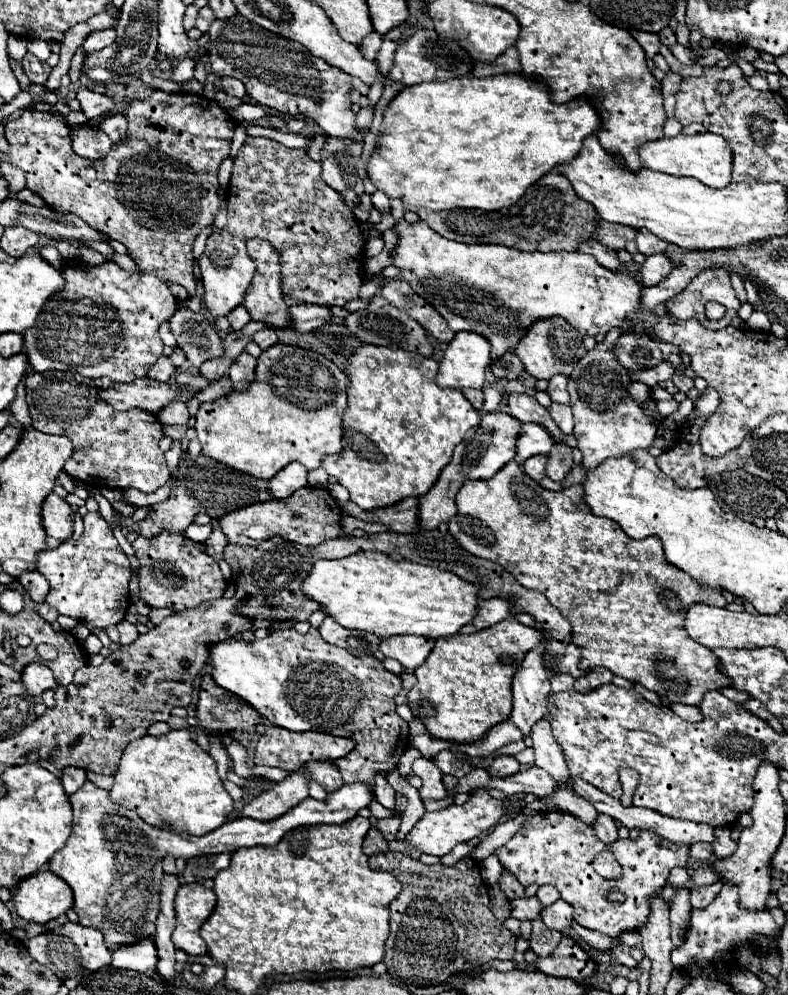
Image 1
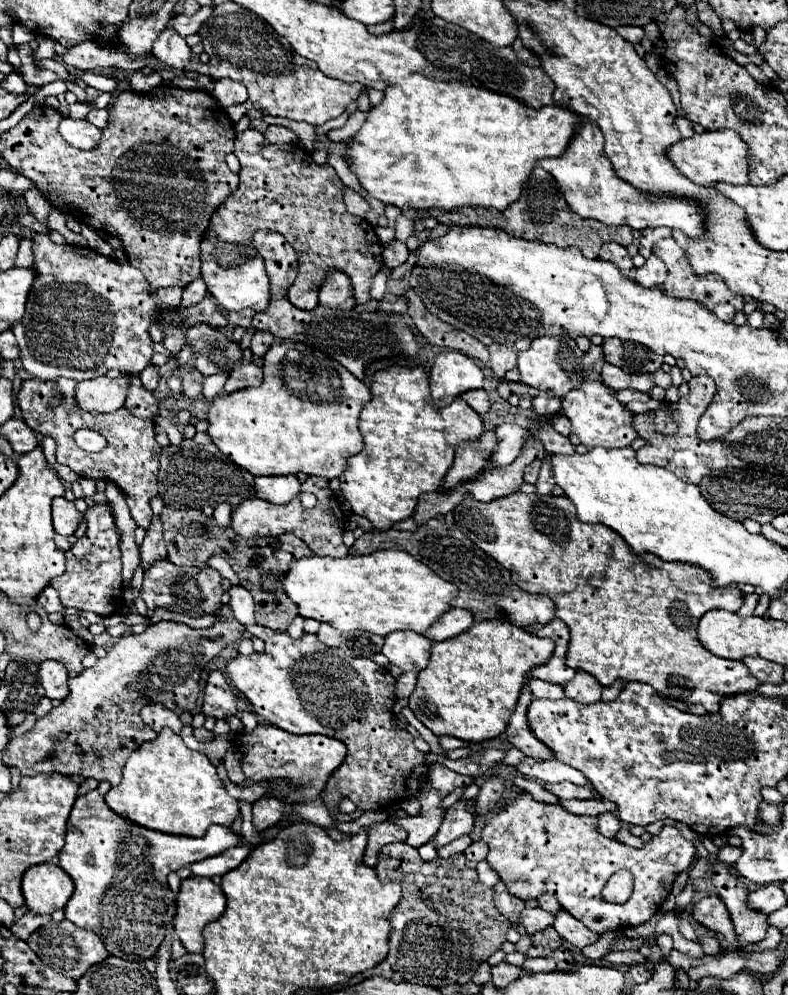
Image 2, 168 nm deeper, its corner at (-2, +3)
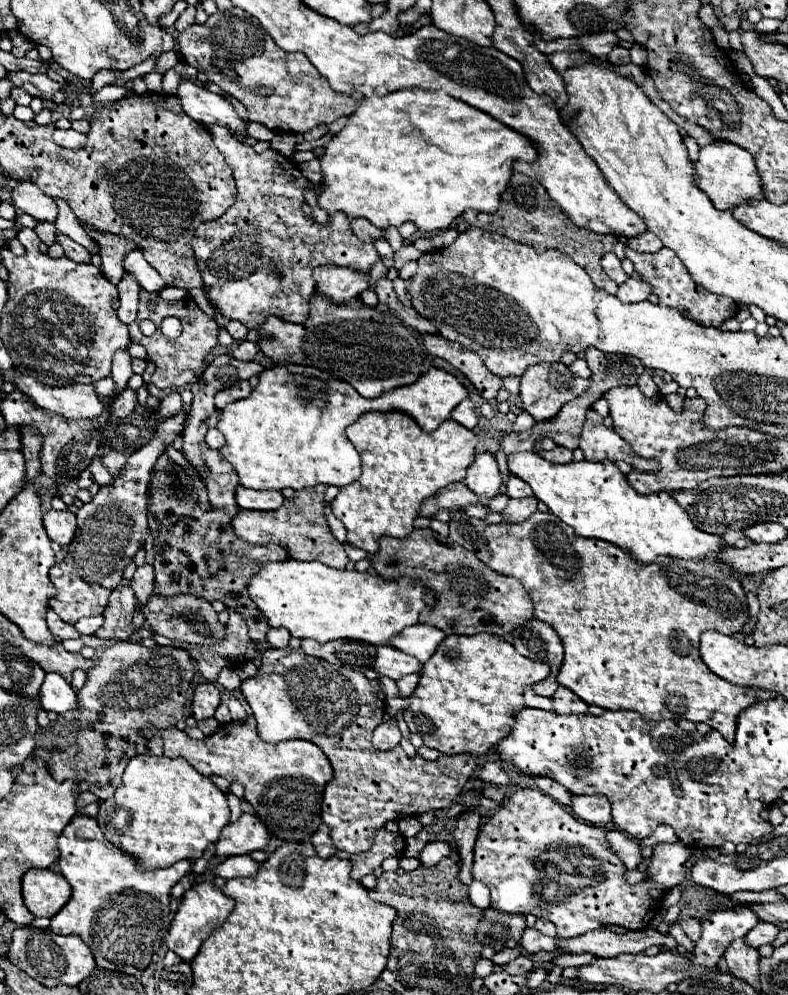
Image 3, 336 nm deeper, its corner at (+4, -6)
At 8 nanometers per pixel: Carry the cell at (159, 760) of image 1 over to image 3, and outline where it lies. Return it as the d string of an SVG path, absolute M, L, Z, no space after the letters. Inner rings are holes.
M134 756L114 798L100 802L96 820L112 844L120 844L118 848L138 856L142 868L164 868L182 858L200 858L206 846L216 842L222 828L230 822L230 810L224 792L186 760Z

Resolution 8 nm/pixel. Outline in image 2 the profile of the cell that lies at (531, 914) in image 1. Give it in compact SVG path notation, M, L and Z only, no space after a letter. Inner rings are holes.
M540 907L522 911L522 925L526 927L526 931L530 935L534 935L538 931L544 931L546 927L552 927L552 923L554 923L554 917L548 911L542 911Z

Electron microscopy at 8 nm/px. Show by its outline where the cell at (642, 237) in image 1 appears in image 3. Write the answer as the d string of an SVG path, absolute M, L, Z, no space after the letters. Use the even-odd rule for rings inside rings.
M646 232L642 236L636 236L636 238L630 238L628 240L628 246L634 250L634 252L658 252L662 248L662 242L658 240L658 236L654 236L652 232Z

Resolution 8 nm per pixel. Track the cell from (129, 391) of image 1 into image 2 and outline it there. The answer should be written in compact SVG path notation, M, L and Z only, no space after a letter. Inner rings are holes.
M106 375L88 379L76 385L76 405L80 411L96 411L96 413L112 413L124 407L124 399L128 395L130 381L120 375L118 379L110 379Z

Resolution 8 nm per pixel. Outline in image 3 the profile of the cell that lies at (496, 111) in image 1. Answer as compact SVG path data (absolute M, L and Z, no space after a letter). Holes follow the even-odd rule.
M404 88L404 90L396 90L396 92L390 92L386 96L370 96L370 98L364 98L362 104L356 108L356 112L350 116L350 122L332 138L332 142L326 146L326 152L324 152L324 158L320 158L322 162L322 174L324 174L324 190L322 194L318 196L318 206L324 208L328 214L332 212L344 212L348 218L368 218L372 224L376 224L378 228L388 228L388 226L400 226L408 220L412 220L418 230L422 232L438 232L438 230L446 230L450 228L450 224L462 216L468 208L474 208L478 212L486 212L486 214L494 214L500 206L502 206L502 192L506 188L506 184L510 182L512 174L514 174L514 168L512 164L516 160L526 160L526 162L534 162L538 156L538 148L536 144L512 130L510 126L494 120L490 114L478 110L478 108L472 108L470 104L462 102L462 100L454 100L452 96L446 96L446 92L430 92L430 90L420 90L420 88Z

